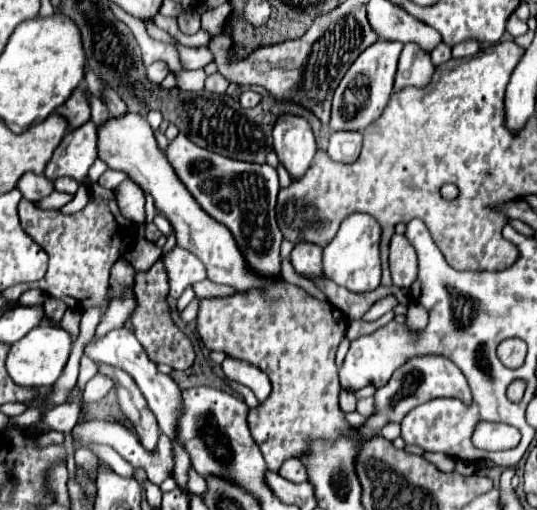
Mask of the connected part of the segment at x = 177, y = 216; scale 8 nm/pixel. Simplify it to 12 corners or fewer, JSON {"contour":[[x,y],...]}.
{"contour":[[136,112],[98,126],[98,158],[126,172],[212,282],[264,286],[232,232],[202,212]]}

